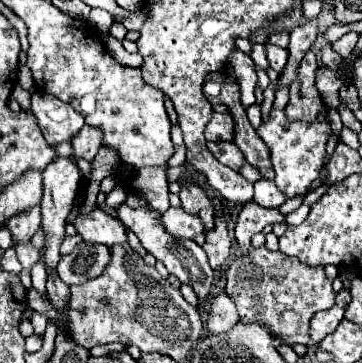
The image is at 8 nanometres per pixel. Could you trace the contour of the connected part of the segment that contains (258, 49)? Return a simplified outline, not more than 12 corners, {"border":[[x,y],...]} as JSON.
{"border":[[261,43],[253,45],[251,59],[257,67],[269,69],[267,51]]}

